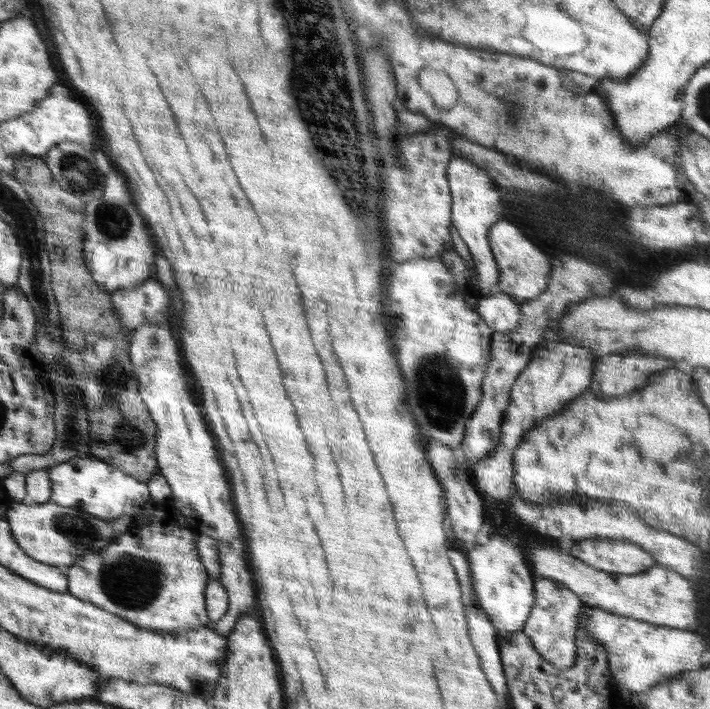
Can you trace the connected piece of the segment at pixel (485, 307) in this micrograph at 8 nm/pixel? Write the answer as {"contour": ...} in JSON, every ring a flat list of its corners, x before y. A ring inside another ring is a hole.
{"contour":[[495,292,482,296,476,311,494,333,514,331,522,319,521,303,509,294]]}

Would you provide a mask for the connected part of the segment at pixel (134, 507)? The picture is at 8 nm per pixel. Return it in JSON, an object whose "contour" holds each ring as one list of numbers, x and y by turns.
{"contour":[[92,455,60,462,51,467,48,474,51,482,50,502,86,511,105,521,125,514,139,516,143,512,143,505,151,500,147,483]]}

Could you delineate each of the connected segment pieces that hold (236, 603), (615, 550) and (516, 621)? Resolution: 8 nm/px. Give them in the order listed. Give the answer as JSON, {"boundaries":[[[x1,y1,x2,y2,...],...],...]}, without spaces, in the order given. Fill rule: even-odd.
{"boundaries":[[[218,543,220,578,228,595,228,610,211,624,214,632,227,636,234,630,237,618,241,614,257,612,256,584,252,582,249,563,242,558,237,545]],[[612,539,575,541,570,554,595,569,621,575,640,574,657,564,641,546]],[[502,528,489,536,490,542,486,545,476,544,466,548,467,561,471,570,471,583,475,590,480,608,488,615,492,626,496,629,497,636,507,636,511,632,517,633,525,628,526,619,529,617,532,605,535,601,534,581,535,575,527,562,523,540,518,534,514,534,510,528]]]}

